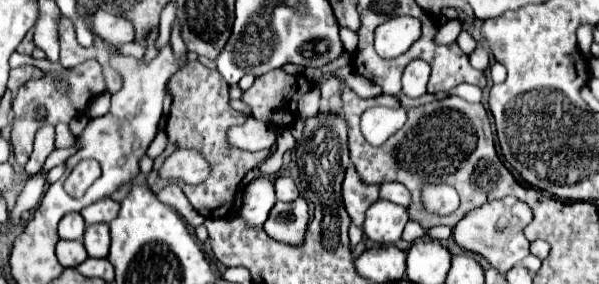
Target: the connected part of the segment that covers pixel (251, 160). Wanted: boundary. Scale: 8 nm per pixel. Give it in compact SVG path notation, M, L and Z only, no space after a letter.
M189 62L187 66L181 68L175 73L167 83L169 92L173 94L173 104L171 104L171 114L167 120L167 138L169 144L165 148L165 152L155 158L153 170L151 174L147 174L147 184L153 192L159 192L161 188L167 186L167 182L163 182L157 176L159 166L163 164L163 160L173 154L177 148L195 148L199 150L211 164L213 168L213 176L209 176L209 180L205 184L199 186L185 186L185 196L189 198L189 202L193 204L193 208L203 216L203 218L227 218L231 208L233 208L233 200L235 200L235 192L239 182L243 180L243 176L253 170L257 164L261 164L271 152L269 150L259 150L259 152L247 152L241 150L233 144L229 144L227 140L227 132L231 126L245 122L245 116L241 112L235 112L229 106L229 86L223 78L219 78L219 74L215 70L205 68L201 62Z

